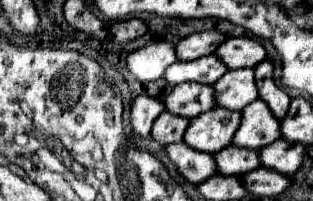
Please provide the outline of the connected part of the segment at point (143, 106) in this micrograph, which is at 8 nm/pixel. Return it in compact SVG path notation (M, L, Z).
M140 94L134 102L132 102L132 110L130 110L130 122L132 128L138 136L148 136L152 130L154 120L166 110L164 102L158 98L152 98L148 94Z

